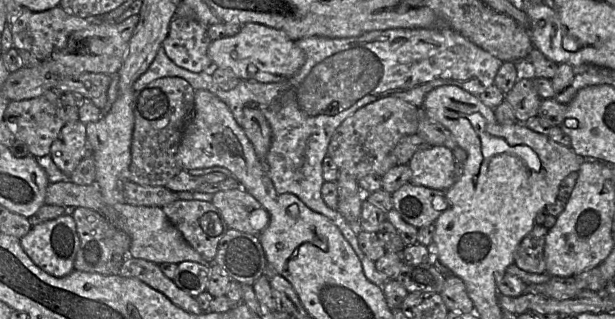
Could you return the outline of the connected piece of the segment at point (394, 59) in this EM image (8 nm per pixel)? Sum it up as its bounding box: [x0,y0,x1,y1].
[134,26,503,287]

